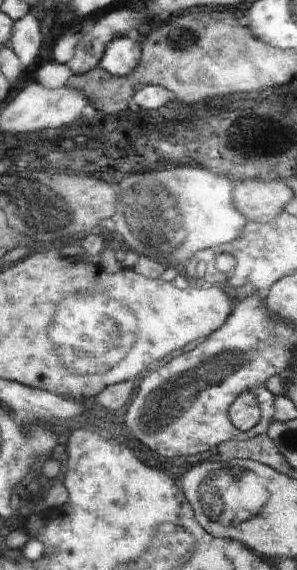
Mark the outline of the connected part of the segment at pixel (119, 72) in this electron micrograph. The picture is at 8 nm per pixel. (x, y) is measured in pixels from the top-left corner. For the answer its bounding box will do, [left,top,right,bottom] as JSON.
[98,35,141,77]

